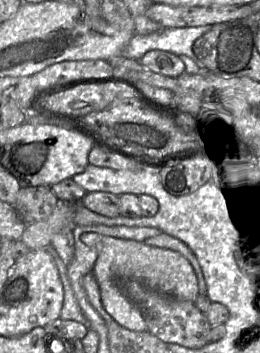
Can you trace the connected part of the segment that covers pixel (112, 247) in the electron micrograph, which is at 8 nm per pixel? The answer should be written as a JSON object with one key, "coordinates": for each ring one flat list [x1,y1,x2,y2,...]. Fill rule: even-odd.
{"coordinates":[[85,233,82,242,95,246,98,257,92,274,100,290,101,302,106,312,121,327,133,332,147,331,143,312,130,301,120,286,125,280,137,281,147,288,172,296,183,301,195,302,199,295,197,276,190,262,180,253,159,247,146,245,144,242]]}

